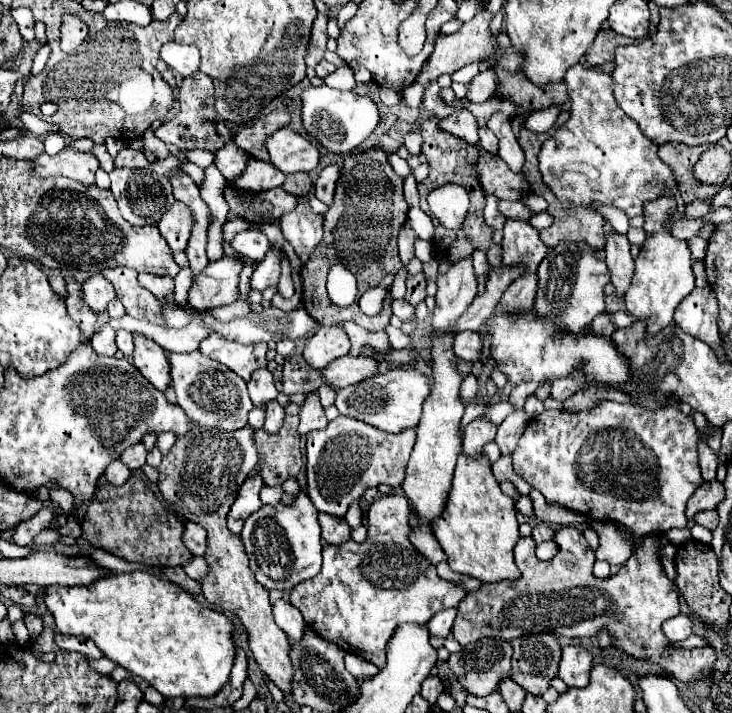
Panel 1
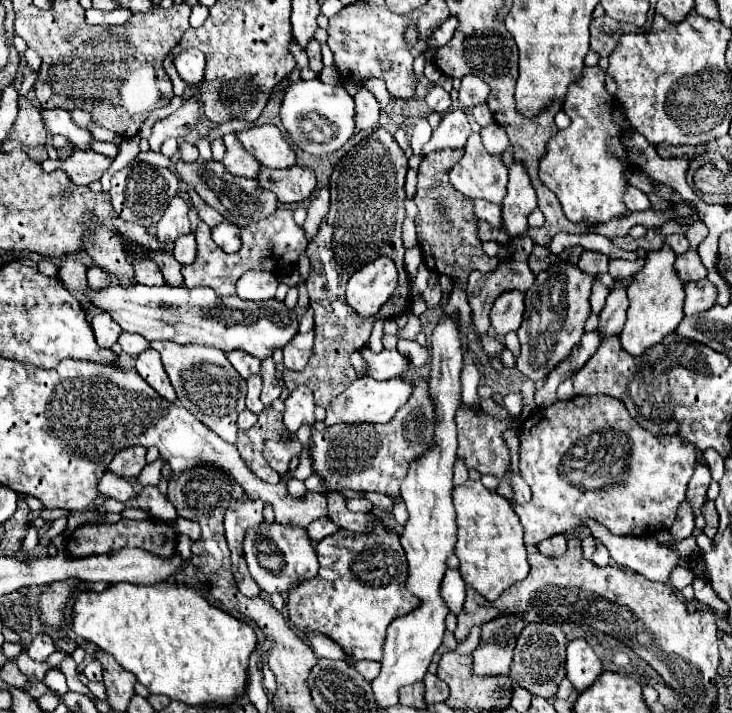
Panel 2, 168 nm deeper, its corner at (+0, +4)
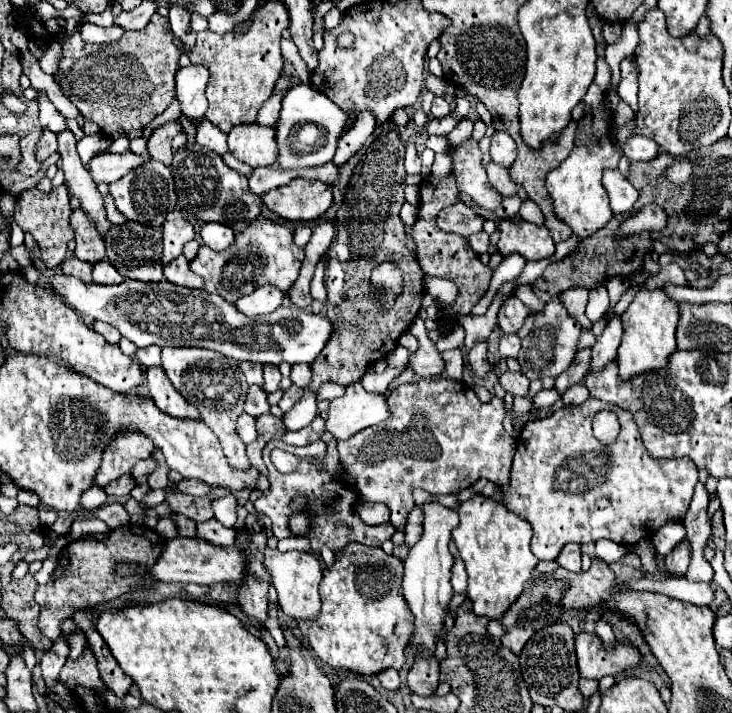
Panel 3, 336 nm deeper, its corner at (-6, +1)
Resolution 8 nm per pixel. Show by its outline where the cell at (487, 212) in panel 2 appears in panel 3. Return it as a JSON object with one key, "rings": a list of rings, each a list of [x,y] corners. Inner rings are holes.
{"rings":[[[463,202],[449,206],[449,208],[443,208],[437,216],[439,228],[443,228],[445,232],[461,234],[461,236],[471,236],[471,234],[481,232],[483,224],[485,224],[485,218]]]}

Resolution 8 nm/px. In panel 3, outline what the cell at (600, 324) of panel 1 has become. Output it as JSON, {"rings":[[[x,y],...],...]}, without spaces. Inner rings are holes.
{"rings":[[[591,348],[579,350],[577,352],[577,360],[561,376],[555,378],[555,390],[559,394],[563,394],[573,384],[579,384],[585,378],[585,374],[589,372],[589,362],[591,362]]]}

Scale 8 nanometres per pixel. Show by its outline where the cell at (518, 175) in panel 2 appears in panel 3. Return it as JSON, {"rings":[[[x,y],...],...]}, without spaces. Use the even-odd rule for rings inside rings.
{"rings":[[[501,218],[499,220],[499,250],[503,256],[519,252],[529,260],[551,258],[555,254],[553,238],[545,226],[535,226],[523,218]]]}

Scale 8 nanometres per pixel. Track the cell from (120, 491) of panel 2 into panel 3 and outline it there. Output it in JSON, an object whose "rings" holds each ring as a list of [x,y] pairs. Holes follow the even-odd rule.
{"rings":[[[97,484],[93,488],[89,488],[89,492],[85,492],[85,496],[81,496],[81,508],[85,508],[85,510],[101,508],[105,502],[107,502],[107,492],[105,492],[105,488],[101,488]]]}

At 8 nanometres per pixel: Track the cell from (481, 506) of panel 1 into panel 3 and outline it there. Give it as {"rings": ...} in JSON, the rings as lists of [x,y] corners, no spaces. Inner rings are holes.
{"rings":[[[475,494],[473,498],[461,502],[457,512],[459,526],[453,530],[453,540],[469,574],[467,594],[473,602],[473,612],[477,616],[501,618],[525,590],[531,572],[539,562],[529,548],[531,524],[507,510],[503,502],[491,500],[483,494]]]}

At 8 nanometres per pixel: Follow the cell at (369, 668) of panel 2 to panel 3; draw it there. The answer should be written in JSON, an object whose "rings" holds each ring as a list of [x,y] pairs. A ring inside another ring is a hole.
{"rings":[[[393,668],[393,670],[381,670],[379,674],[377,674],[377,680],[381,682],[381,686],[383,688],[387,688],[387,690],[397,690],[399,688],[399,674],[397,674],[397,670]]]}

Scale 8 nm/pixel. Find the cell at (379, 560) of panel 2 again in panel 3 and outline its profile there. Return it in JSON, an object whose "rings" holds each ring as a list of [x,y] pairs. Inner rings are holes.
{"rings":[[[347,544],[339,550],[335,562],[323,568],[319,616],[299,622],[299,630],[309,640],[313,652],[333,668],[341,666],[367,676],[385,668],[401,670],[411,632],[411,616],[401,592],[401,580],[403,562],[381,548]]]}

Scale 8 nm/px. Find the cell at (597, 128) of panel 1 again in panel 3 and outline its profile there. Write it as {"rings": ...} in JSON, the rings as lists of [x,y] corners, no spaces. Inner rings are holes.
{"rings":[[[605,58],[597,60],[597,74],[589,88],[589,92],[583,98],[585,114],[577,122],[577,134],[575,134],[575,146],[571,154],[547,174],[547,190],[553,198],[555,214],[567,222],[573,228],[573,234],[585,238],[593,232],[601,230],[611,218],[613,210],[609,206],[607,190],[601,184],[603,170],[617,168],[623,152],[615,148],[611,128],[609,128],[609,112],[605,110],[605,94],[609,88],[609,66]]]}

